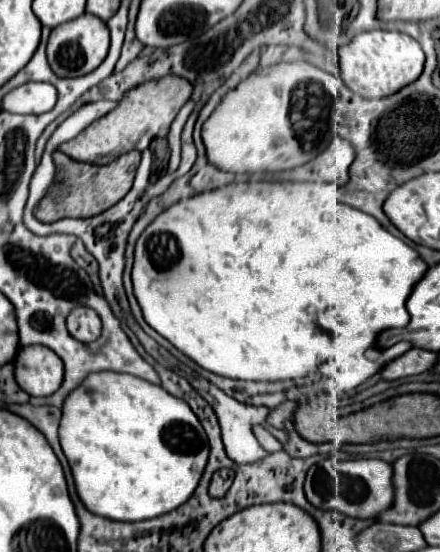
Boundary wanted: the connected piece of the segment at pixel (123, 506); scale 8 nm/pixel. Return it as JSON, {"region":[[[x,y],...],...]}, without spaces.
{"region":[[[92,373],[72,391],[62,409],[60,445],[72,467],[76,491],[88,511],[114,521],[144,521],[184,505],[196,491],[208,463],[208,437],[190,407],[160,385],[126,373]]]}

